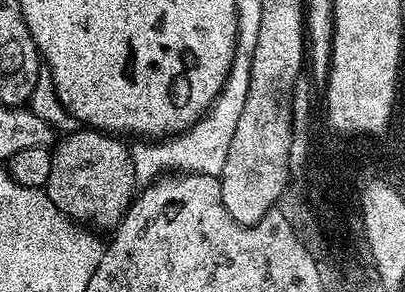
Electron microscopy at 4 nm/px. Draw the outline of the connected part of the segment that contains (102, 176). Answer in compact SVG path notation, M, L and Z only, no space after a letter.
M96 130L81 131L85 132L73 132L56 141L52 149L51 174L43 190L70 220L86 225L102 224L112 229L129 211L139 188L133 153L130 145L125 145L126 141L116 135Z

